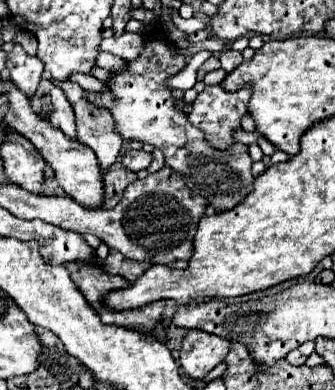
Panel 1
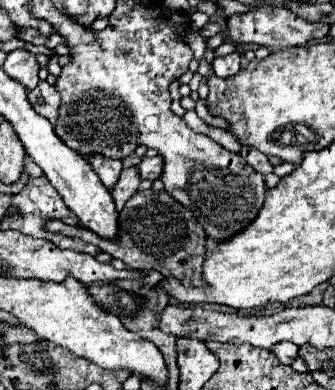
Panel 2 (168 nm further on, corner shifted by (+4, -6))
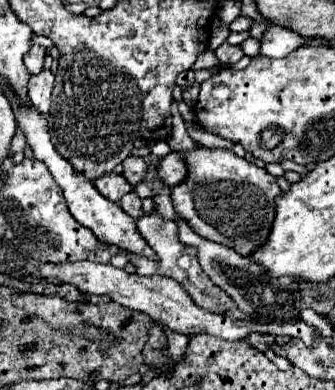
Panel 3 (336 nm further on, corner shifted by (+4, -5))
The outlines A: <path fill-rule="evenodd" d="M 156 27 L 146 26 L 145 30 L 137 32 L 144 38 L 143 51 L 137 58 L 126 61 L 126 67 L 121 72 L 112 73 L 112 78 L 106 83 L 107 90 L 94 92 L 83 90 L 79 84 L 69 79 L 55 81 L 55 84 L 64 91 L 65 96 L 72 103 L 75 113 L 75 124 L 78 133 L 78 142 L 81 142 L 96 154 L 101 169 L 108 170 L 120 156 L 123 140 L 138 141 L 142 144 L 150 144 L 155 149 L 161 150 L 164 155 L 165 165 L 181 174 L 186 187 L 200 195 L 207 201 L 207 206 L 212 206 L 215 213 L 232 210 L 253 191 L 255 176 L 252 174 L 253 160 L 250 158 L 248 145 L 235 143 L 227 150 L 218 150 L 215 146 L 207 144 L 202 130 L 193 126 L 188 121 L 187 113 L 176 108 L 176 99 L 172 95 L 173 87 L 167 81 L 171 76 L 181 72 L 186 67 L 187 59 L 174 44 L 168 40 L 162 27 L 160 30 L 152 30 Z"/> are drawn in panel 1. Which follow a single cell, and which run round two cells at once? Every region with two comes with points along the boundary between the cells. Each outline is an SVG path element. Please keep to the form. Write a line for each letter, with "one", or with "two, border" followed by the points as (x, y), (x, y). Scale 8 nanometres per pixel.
A: two, border (85, 91), (85, 98), (109, 112), (113, 120), (113, 129), (123, 139)

